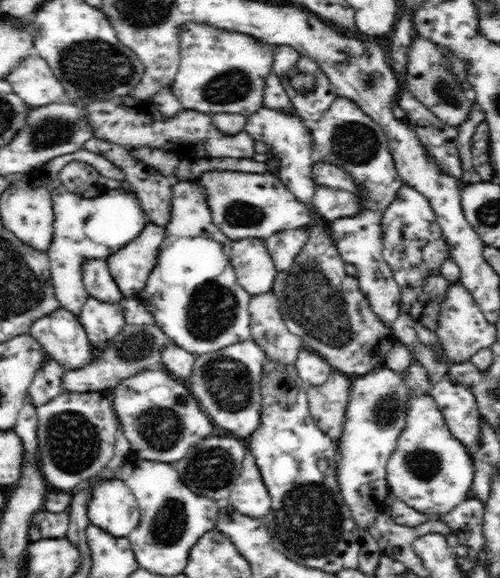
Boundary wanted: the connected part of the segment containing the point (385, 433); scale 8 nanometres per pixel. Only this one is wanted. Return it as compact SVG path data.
M414 362L408 364L403 372L396 372L386 364L372 368L365 375L357 376L352 380L350 399L346 407L346 420L344 421L342 438L337 448L342 456L341 465L338 468L339 487L342 488L342 498L363 530L368 530L369 524L376 518L379 511L385 505L389 487L386 480L387 461L398 446L399 436L406 429L407 415L409 414L410 402L415 397L429 394L432 388L429 373L423 365Z

